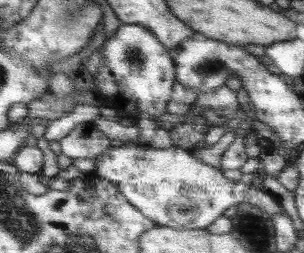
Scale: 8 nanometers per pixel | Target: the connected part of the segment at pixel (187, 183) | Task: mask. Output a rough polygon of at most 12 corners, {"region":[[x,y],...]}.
{"region":[[110,147],[95,171],[146,218],[208,229],[272,193],[180,147]]}

